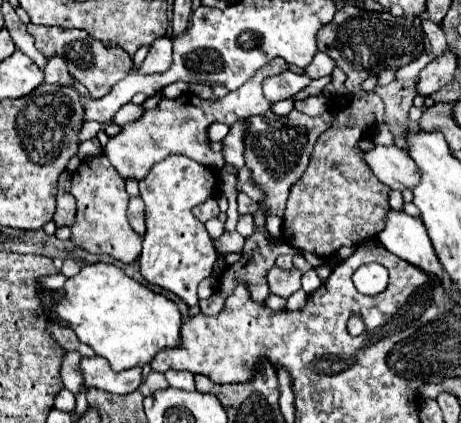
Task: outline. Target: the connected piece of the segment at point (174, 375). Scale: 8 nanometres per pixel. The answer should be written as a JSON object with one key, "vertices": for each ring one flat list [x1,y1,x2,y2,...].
{"vertices":[[168,369,164,375,166,375,166,381,168,381,170,387,174,387,174,389,184,389,184,391,194,391,194,373]]}

